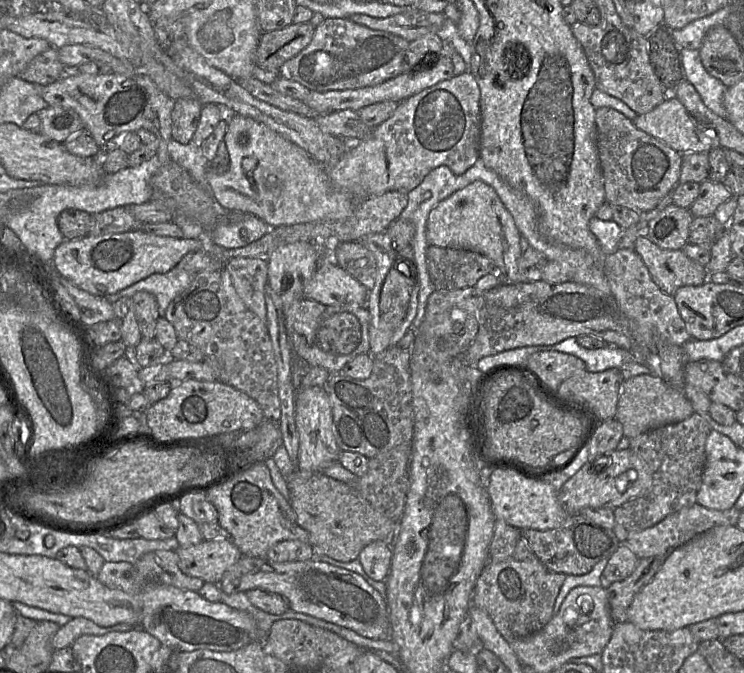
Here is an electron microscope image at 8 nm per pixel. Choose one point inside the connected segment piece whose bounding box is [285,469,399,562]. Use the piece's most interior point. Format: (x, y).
(340, 522)

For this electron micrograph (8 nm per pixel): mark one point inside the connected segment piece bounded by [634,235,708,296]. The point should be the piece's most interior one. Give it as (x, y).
(670, 269)

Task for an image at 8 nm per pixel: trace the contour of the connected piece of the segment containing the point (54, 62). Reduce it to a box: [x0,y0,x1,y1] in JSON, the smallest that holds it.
[19,47,69,86]

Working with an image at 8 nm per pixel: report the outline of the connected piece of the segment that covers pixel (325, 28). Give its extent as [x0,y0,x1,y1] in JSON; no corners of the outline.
[279,18,409,92]

